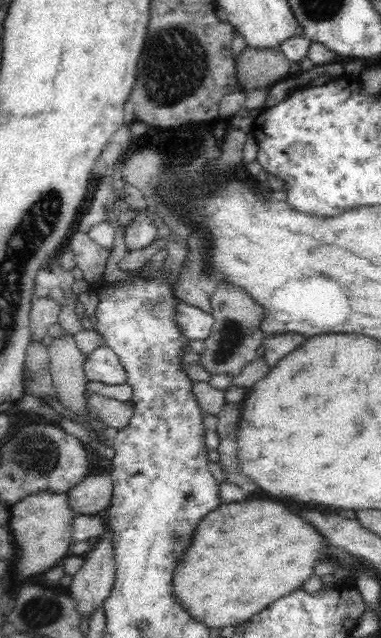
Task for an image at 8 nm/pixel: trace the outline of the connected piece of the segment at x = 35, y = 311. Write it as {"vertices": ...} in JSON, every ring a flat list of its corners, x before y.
{"vertices":[[33,297,29,314,31,340,41,342,42,338,46,336,49,326,58,323,61,308,62,306,49,297]]}

